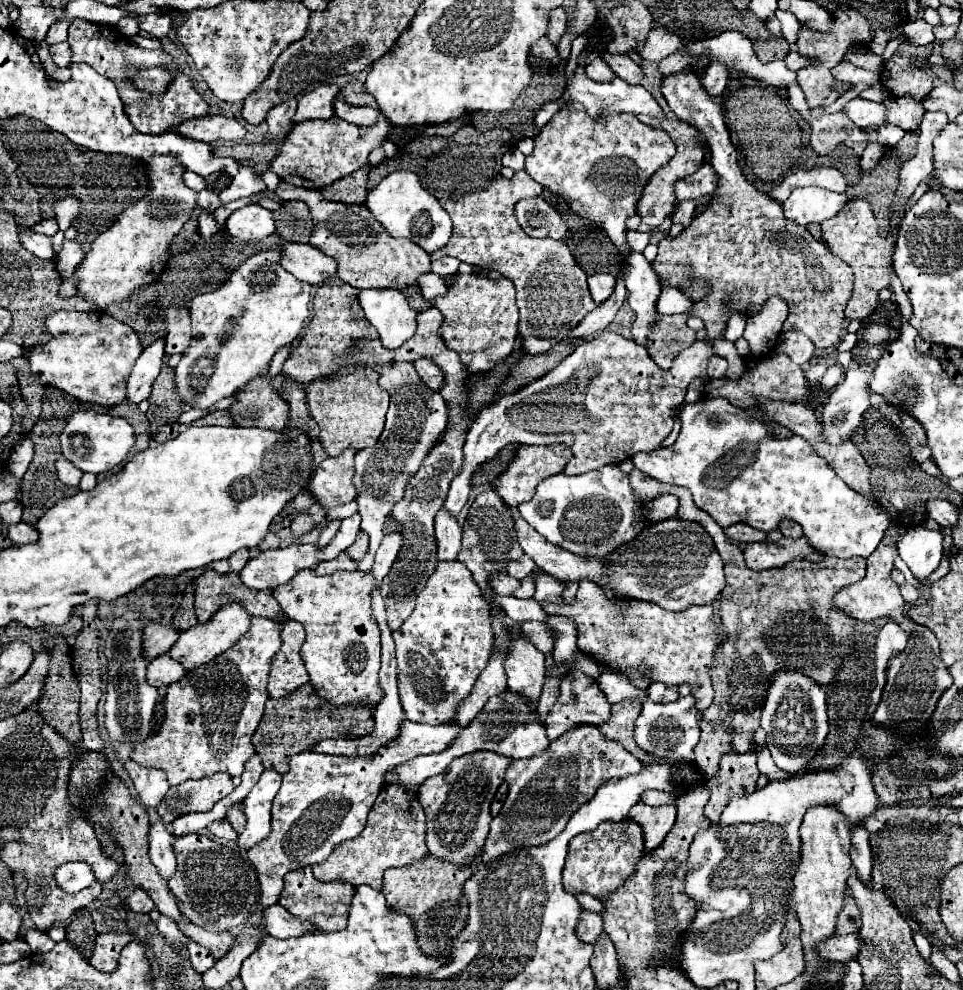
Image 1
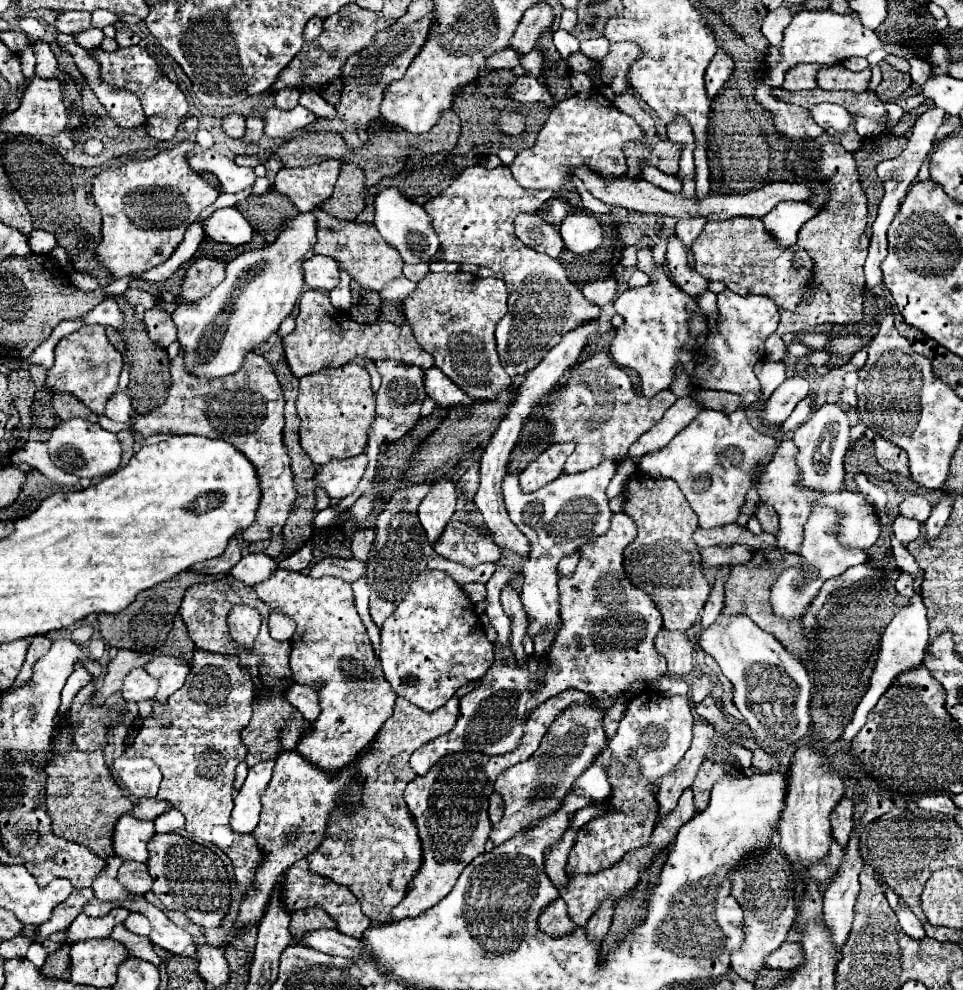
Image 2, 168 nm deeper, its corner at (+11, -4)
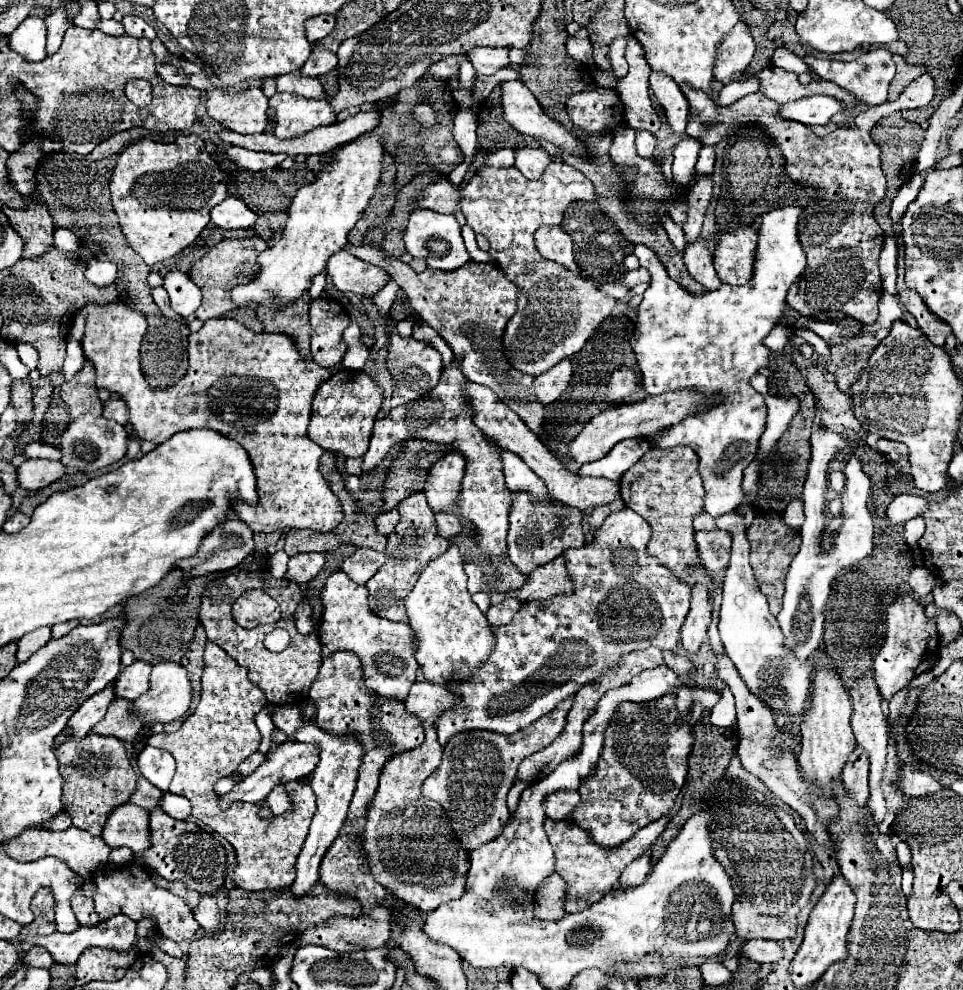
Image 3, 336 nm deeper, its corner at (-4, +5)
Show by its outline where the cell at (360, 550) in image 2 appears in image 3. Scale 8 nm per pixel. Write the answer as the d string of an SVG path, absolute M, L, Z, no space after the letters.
M391 509L391 511L387 511L387 513L377 515L377 519L375 519L375 529L377 529L381 535L387 537L387 535L393 531L393 527L395 527L397 521L399 521L399 513L397 513L397 509Z

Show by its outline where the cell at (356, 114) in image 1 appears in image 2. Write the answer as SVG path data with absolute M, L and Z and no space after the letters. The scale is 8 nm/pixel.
M306 90L302 96L300 96L300 104L304 108L308 108L310 112L314 112L318 118L328 118L328 116L334 116L336 114L336 108L330 106L320 94L316 94L314 90Z

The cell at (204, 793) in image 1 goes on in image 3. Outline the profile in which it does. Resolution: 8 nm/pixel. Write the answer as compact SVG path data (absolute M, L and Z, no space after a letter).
M139 777L137 789L135 789L135 793L131 795L131 803L139 805L139 807L143 807L143 809L147 809L147 811L151 811L151 809L159 807L163 795L165 795L163 791L159 791L157 787L151 787L151 783L147 783L147 779Z

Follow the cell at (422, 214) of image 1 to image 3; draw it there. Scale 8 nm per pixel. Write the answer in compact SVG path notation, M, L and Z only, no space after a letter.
M415 209L409 213L409 223L403 233L403 239L405 239L407 251L413 257L425 257L427 265L433 269L453 271L471 259L465 245L463 245L461 227L459 227L455 215L441 215L441 213L427 211L427 209Z

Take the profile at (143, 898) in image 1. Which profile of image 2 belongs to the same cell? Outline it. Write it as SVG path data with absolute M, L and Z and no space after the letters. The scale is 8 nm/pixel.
M116 908L116 912L110 912L104 918L88 918L78 916L66 930L66 940L62 944L74 944L80 940L96 940L96 938L108 938L112 928L116 924L122 924L130 912L124 912L124 908Z

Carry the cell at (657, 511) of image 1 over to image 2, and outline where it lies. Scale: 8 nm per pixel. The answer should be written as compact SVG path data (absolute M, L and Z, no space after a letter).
M620 512L612 516L604 536L578 548L580 562L574 574L562 576L558 572L562 628L548 654L538 658L532 654L526 662L518 662L510 648L512 620L506 616L500 602L501 591L518 577L518 572L511 567L496 568L486 584L486 616L498 632L494 642L494 664L480 678L480 684L460 698L460 716L454 728L412 754L410 764L418 776L428 772L428 768L448 752L472 750L492 756L512 752L520 742L524 722L534 708L564 690L574 688L588 692L592 698L604 698L628 688L638 678L650 682L666 674L666 658L654 646L658 632L662 630L662 614L652 596L628 580L622 564L624 548L634 540L634 534L634 520Z

